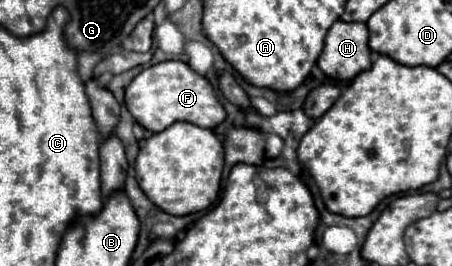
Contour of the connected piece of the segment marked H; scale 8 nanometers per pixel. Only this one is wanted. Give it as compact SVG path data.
M338 19L328 29L318 67L334 81L352 81L358 73L370 69L370 65L372 53L366 23L346 23Z

